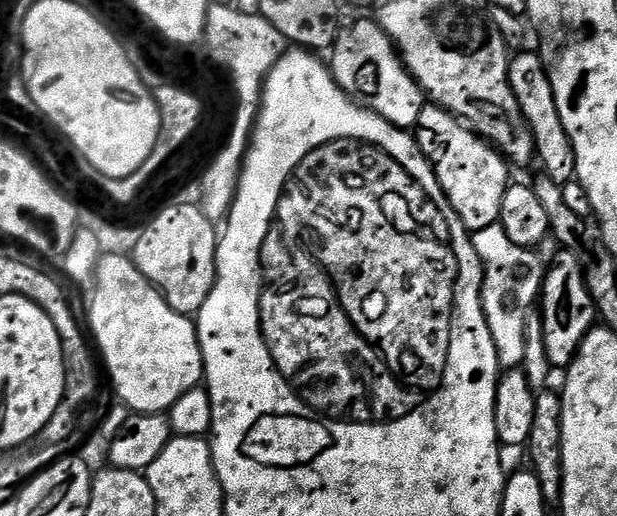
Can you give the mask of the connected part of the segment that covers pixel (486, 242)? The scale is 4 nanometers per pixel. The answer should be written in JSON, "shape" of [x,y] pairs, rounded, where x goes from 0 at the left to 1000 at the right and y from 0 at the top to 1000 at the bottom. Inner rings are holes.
{"shape":[[[809,430],[788,438],[788,446],[763,452],[763,461],[784,517],[781,593],[794,632],[794,655],[801,655],[807,702],[812,715],[841,715],[853,686],[853,624],[875,579],[885,533],[883,514],[875,514],[877,498],[864,483],[827,469]]]}

